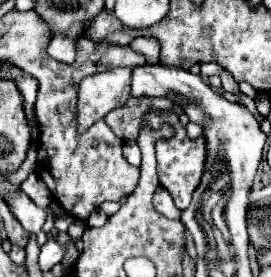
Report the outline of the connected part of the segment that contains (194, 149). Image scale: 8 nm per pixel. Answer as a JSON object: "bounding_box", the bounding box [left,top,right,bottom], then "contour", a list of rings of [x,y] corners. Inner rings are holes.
{"bounding_box":[142,112,206,210],"contour":[[[150,112],[144,116],[142,124],[150,124],[150,128],[154,128],[154,130],[160,130],[162,124],[170,124],[174,128],[174,136],[170,140],[158,140],[156,158],[158,158],[160,184],[172,194],[176,208],[182,210],[190,204],[192,192],[198,186],[198,180],[202,176],[202,168],[204,168],[204,160],[206,160],[206,152],[202,152],[204,150],[204,138],[188,140],[186,128],[178,122],[178,116],[174,112]]]}

